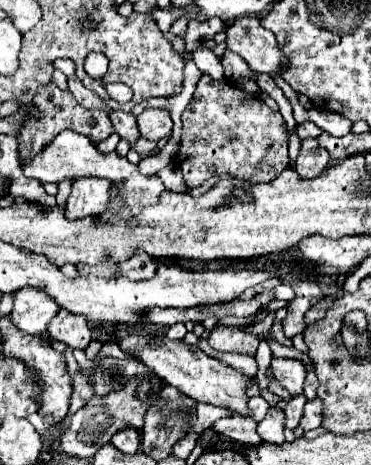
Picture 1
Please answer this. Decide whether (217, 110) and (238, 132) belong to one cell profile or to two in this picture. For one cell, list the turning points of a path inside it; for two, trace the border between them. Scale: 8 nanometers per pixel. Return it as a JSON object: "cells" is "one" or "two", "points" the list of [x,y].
{"cells":"one","points":[[229,122]]}

